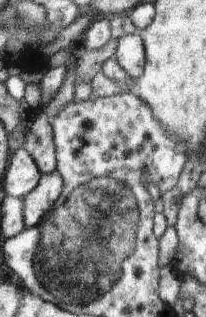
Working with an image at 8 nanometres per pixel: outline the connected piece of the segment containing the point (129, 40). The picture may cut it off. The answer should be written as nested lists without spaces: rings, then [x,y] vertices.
[[[125,33],[117,40],[113,57],[129,77],[139,78],[146,65],[146,56],[139,33],[132,35]]]

